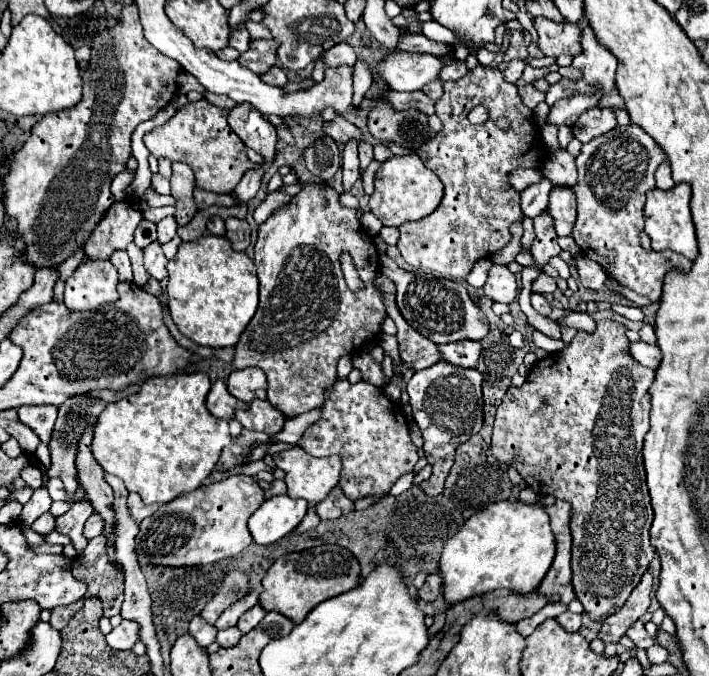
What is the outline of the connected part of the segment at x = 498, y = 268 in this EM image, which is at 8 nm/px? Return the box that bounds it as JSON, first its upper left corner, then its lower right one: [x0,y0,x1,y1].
[483,265,517,303]

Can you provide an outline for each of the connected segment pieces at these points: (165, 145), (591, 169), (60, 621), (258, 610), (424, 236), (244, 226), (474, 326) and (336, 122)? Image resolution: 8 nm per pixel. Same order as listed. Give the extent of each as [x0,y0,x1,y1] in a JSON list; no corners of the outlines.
[[145,99,257,193],[573,125,691,301],[49,601,83,631],[237,605,267,633],[397,65,545,279],[227,219,249,251],[379,255,489,343],[323,115,363,143]]

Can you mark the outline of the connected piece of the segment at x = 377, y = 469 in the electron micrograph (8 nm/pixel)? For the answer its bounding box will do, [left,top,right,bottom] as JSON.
[297,379,419,501]

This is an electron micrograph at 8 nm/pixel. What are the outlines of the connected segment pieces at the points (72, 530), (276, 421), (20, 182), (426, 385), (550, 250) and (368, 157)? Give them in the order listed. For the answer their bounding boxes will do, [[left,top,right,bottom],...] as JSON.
[[55,501,93,554],[235,399,285,435],[5,5,181,269],[407,361,483,495],[531,213,561,273],[359,141,373,171]]

